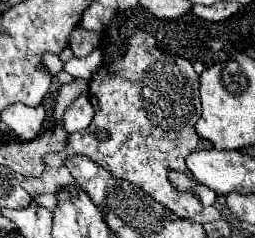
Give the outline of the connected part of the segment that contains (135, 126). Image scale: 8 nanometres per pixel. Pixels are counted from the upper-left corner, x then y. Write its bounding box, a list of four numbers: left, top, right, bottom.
[45,31,213,217]

